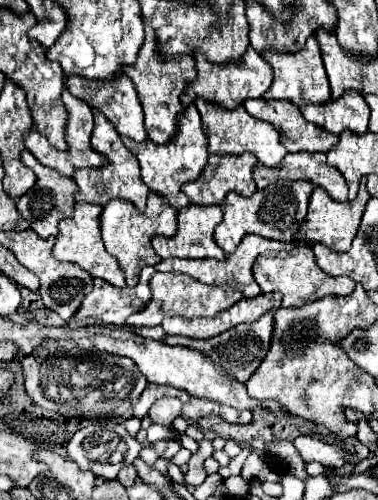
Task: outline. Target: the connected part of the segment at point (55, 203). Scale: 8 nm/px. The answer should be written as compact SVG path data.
M24 151L20 157L22 157L22 163L36 173L38 183L34 185L34 189L30 189L26 195L22 195L16 201L16 207L18 207L18 211L22 215L22 219L26 219L30 223L30 229L38 233L38 237L42 237L42 239L56 237L58 235L58 223L62 219L74 215L74 203L76 203L74 201L74 195L78 191L78 185L74 183L72 177L60 175L58 171L40 165L38 159L34 159L34 155L30 151Z

